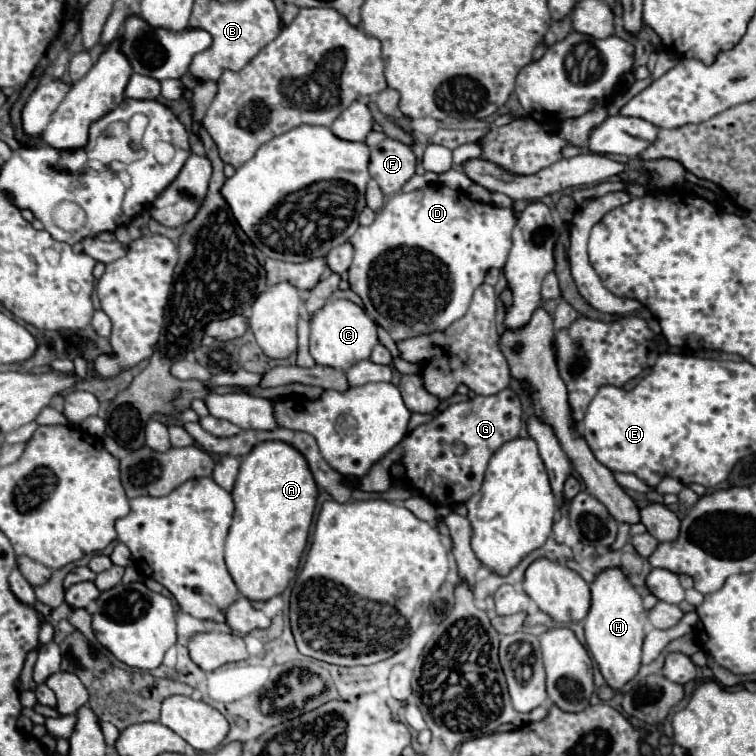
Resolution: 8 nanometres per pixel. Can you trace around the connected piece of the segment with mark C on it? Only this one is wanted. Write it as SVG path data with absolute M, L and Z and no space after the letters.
M348 299L328 301L320 311L314 313L314 319L310 323L310 355L316 359L318 365L328 365L346 371L358 361L370 357L372 347L378 343L376 331L378 325L366 315L364 307Z

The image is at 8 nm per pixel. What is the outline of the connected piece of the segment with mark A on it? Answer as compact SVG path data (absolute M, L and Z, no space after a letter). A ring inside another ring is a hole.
M262 441L246 457L242 457L240 473L232 489L236 511L226 539L226 565L232 579L236 581L236 587L246 599L266 601L270 597L280 595L288 587L290 579L296 575L302 551L306 547L308 527L312 523L316 497L318 497L318 487L314 483L312 471L304 455L296 447L284 441Z

